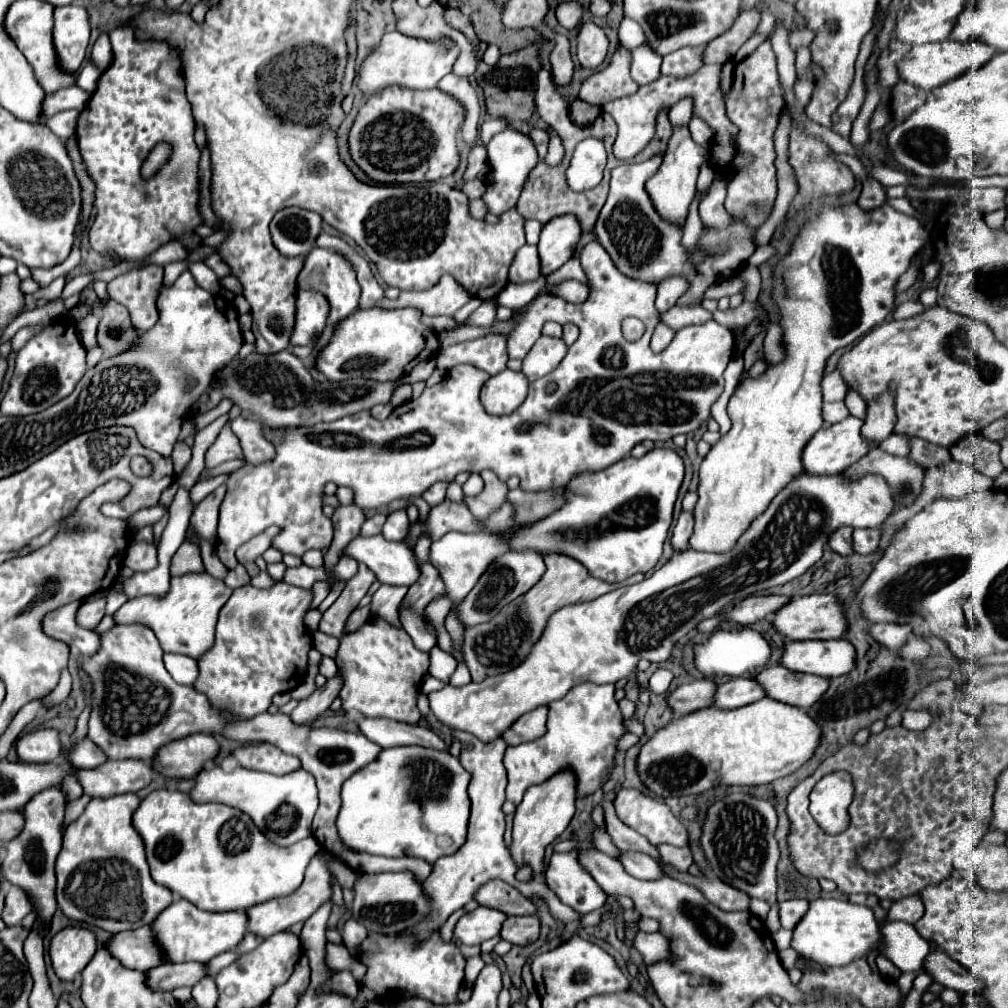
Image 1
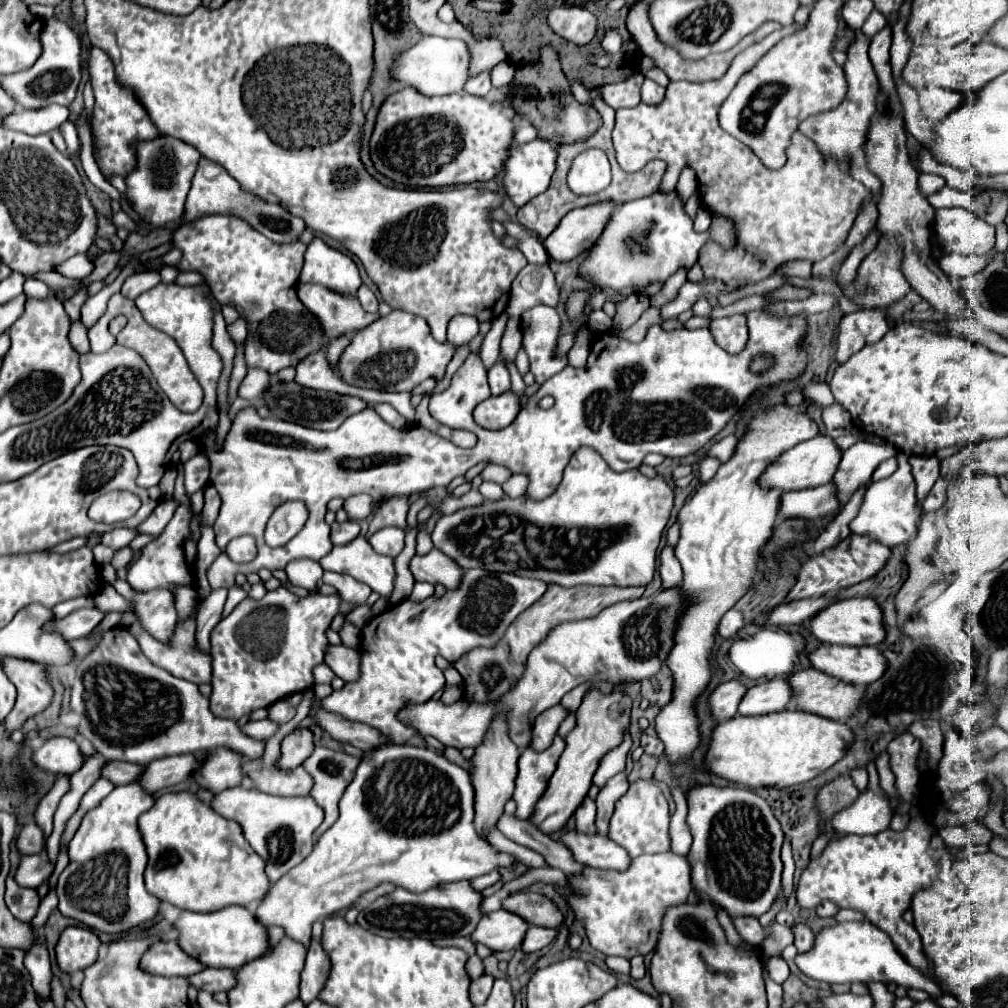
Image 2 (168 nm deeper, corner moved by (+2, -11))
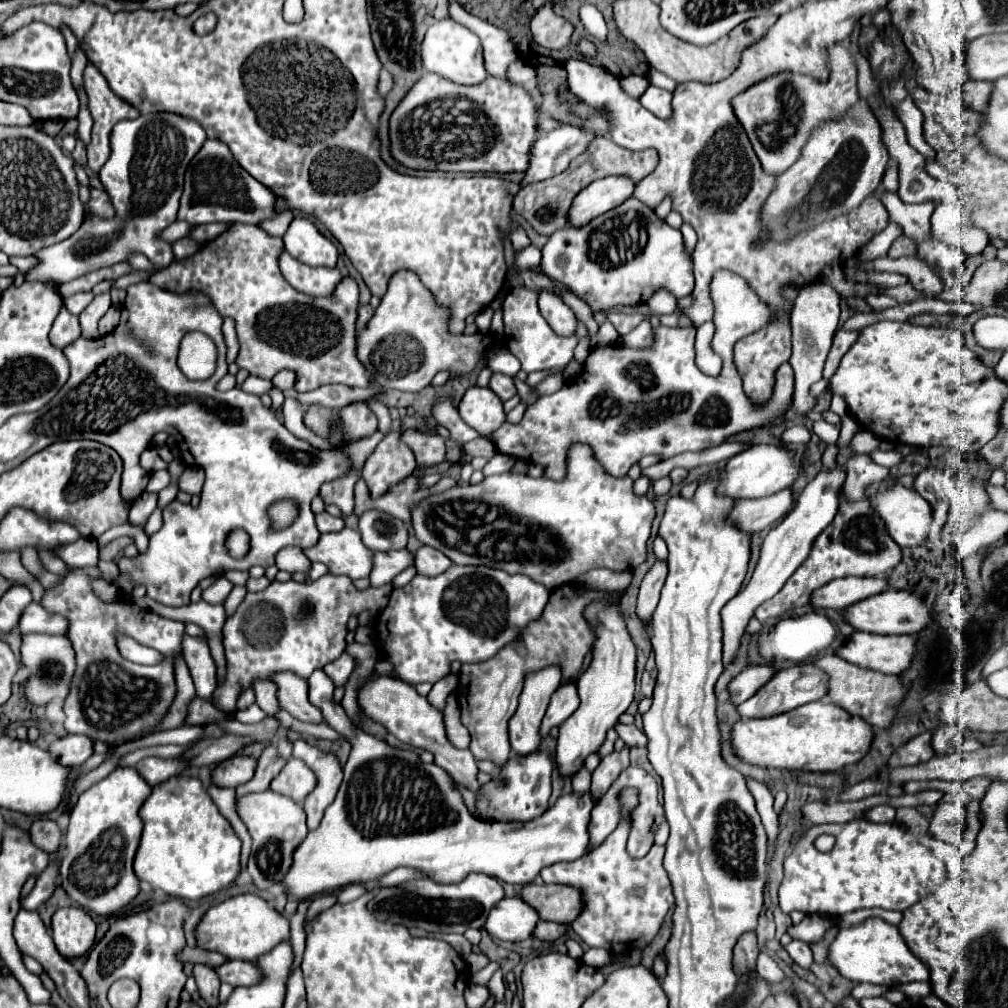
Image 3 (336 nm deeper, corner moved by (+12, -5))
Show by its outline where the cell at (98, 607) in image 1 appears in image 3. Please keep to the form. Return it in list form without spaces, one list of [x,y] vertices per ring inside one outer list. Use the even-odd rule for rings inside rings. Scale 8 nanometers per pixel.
[[[31,602],[21,618],[19,618],[19,626],[17,630],[21,634],[31,634],[31,632],[41,632],[41,634],[65,634],[67,632],[67,622],[61,616],[49,614],[43,606],[39,606],[37,602]]]

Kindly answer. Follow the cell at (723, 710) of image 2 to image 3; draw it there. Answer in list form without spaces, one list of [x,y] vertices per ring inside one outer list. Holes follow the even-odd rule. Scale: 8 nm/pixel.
[[[757,664],[757,666],[749,666],[745,668],[731,684],[729,684],[729,692],[735,704],[745,702],[747,698],[751,698],[761,686],[765,686],[771,676],[775,676],[777,668],[773,664]]]

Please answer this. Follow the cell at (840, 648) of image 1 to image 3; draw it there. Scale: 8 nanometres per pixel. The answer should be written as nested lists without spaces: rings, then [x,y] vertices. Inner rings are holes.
[[[855,632],[845,646],[837,650],[837,656],[857,664],[861,668],[877,670],[883,674],[901,674],[911,666],[917,654],[917,636],[881,636]]]

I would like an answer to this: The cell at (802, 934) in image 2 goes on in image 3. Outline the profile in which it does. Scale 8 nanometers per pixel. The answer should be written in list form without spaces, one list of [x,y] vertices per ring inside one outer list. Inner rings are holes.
[[[793,940],[789,946],[787,946],[787,952],[789,952],[789,956],[793,958],[793,962],[795,964],[799,964],[801,968],[811,968],[811,964],[813,964],[813,954],[811,954],[811,948],[809,948],[809,944],[805,944],[805,942],[801,942],[801,940]]]

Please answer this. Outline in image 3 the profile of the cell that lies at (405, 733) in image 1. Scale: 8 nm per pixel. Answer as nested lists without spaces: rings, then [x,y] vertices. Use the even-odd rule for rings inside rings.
[[[283,672],[275,674],[275,678],[271,680],[277,686],[277,700],[283,710],[287,710],[291,716],[303,722],[313,722],[313,724],[323,722],[319,708],[315,710],[315,706],[307,698],[307,682],[303,678],[291,672]]]

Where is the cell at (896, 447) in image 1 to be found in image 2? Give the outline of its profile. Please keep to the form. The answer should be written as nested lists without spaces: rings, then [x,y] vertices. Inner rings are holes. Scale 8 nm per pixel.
[[[893,456],[893,458],[889,458],[889,460],[885,460],[885,462],[881,462],[881,464],[877,466],[877,470],[873,472],[873,480],[887,478],[887,476],[891,476],[895,470],[897,470],[897,458]]]

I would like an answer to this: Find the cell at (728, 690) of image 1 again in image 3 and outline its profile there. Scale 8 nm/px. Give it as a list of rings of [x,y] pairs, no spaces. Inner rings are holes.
[[[811,662],[807,664],[795,664],[791,668],[785,668],[785,670],[779,670],[771,680],[769,684],[765,684],[753,698],[749,698],[745,704],[739,704],[737,710],[743,718],[769,718],[769,716],[777,716],[777,714],[783,714],[783,712],[789,712],[793,708],[799,708],[803,704],[809,704],[809,702],[815,702],[815,700],[821,700],[825,698],[827,694],[827,682],[829,682],[829,676],[827,672],[819,670],[817,666],[813,666]]]

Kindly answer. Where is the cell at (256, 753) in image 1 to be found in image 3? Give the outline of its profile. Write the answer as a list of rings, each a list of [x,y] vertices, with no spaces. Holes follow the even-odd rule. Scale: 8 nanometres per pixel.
[[[289,758],[279,776],[271,782],[271,790],[279,792],[283,796],[293,798],[295,802],[303,802],[307,794],[317,786],[317,776],[315,772],[297,758]]]

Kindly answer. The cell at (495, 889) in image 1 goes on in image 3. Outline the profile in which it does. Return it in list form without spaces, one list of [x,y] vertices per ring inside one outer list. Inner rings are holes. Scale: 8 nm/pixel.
[[[527,884],[521,896],[539,912],[541,920],[571,924],[583,910],[581,890],[565,884]]]

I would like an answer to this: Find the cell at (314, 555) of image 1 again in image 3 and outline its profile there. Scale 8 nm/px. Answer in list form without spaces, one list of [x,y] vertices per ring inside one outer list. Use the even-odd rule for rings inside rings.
[[[283,548],[275,560],[277,560],[277,568],[285,570],[289,574],[307,572],[311,566],[311,562],[305,558],[303,550],[299,550],[299,548]]]

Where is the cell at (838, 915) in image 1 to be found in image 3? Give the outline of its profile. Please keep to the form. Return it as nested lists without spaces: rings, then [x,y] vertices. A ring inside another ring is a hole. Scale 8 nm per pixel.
[[[867,918],[861,924],[839,930],[829,948],[829,960],[841,976],[853,982],[871,982],[895,986],[907,982],[929,982],[929,970],[921,958],[917,958],[901,936],[899,928],[883,918]]]

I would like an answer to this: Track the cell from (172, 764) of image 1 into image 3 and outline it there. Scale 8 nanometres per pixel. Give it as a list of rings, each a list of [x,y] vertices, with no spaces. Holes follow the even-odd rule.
[[[235,754],[235,756],[231,756],[231,764],[221,762],[213,770],[213,782],[217,786],[237,788],[237,786],[249,782],[249,778],[253,778],[255,766],[257,766],[255,758],[245,756],[245,754]]]

